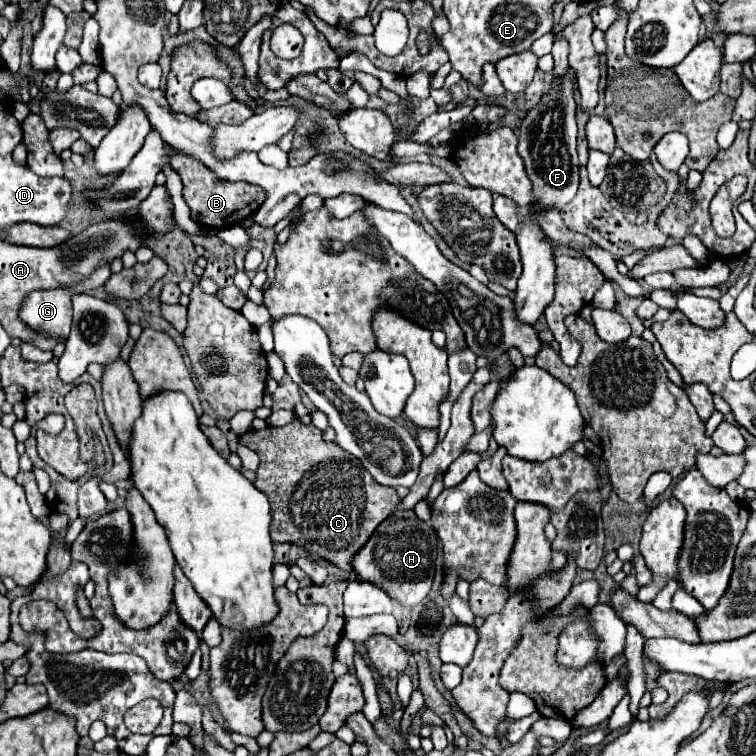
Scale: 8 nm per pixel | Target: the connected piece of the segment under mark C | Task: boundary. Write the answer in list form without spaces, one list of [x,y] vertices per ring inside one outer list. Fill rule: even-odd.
[[[290,423],[284,427],[266,427],[262,431],[250,429],[242,435],[242,443],[248,445],[260,457],[260,467],[256,471],[254,485],[264,491],[272,505],[272,527],[270,535],[274,543],[294,543],[304,547],[308,553],[314,553],[340,569],[352,573],[350,561],[354,553],[366,545],[374,529],[400,505],[400,497],[392,487],[382,487],[372,481],[370,473],[362,467],[362,463],[350,453],[342,451],[336,443],[328,443],[322,439],[322,431],[314,425]]]

